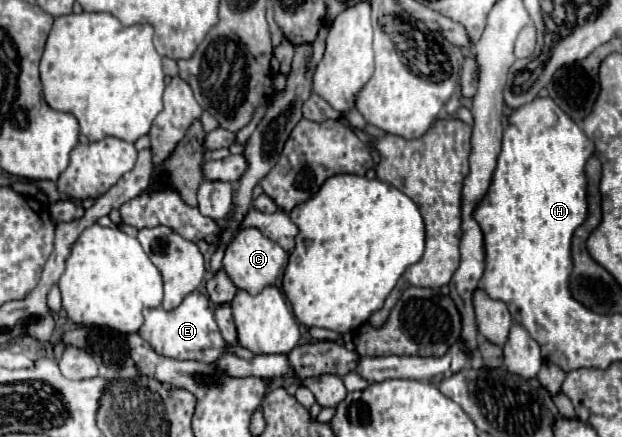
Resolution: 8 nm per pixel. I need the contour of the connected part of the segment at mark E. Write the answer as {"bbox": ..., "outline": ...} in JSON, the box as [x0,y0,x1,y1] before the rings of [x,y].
{"bbox":[138,292,226,364],"outline":[[[200,292],[188,294],[184,302],[170,312],[164,308],[146,308],[144,324],[138,334],[152,346],[154,352],[176,360],[200,360],[210,364],[222,356],[222,348],[226,346],[210,310],[210,302]]]}

